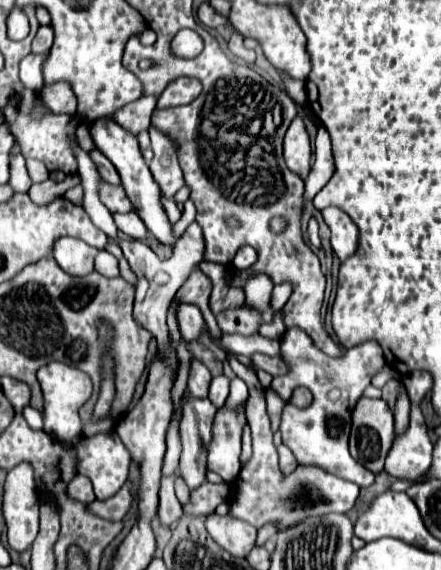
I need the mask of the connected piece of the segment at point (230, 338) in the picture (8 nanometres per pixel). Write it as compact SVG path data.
M205 327L205 335L211 337L211 341L215 345L219 345L221 349L229 349L233 353L241 353L241 355L253 355L253 353L265 353L265 355L281 355L281 347L279 341L273 339L265 339L259 333L257 335L231 335L231 333L223 333L219 339L215 339L209 329Z

